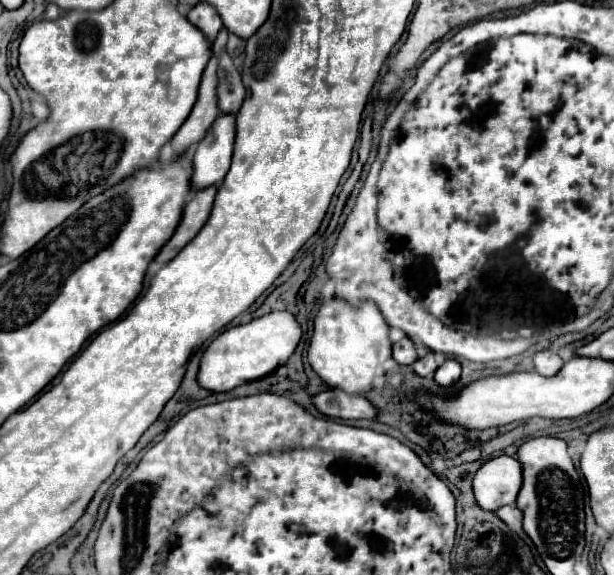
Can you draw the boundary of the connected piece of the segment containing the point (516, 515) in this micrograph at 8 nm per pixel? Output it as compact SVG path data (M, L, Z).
M505 505L505 507L501 507L501 509L497 511L497 517L499 517L507 527L511 527L515 533L519 533L519 537L527 539L525 533L523 533L523 527L521 527L521 521L523 521L521 509L517 509L515 505Z

